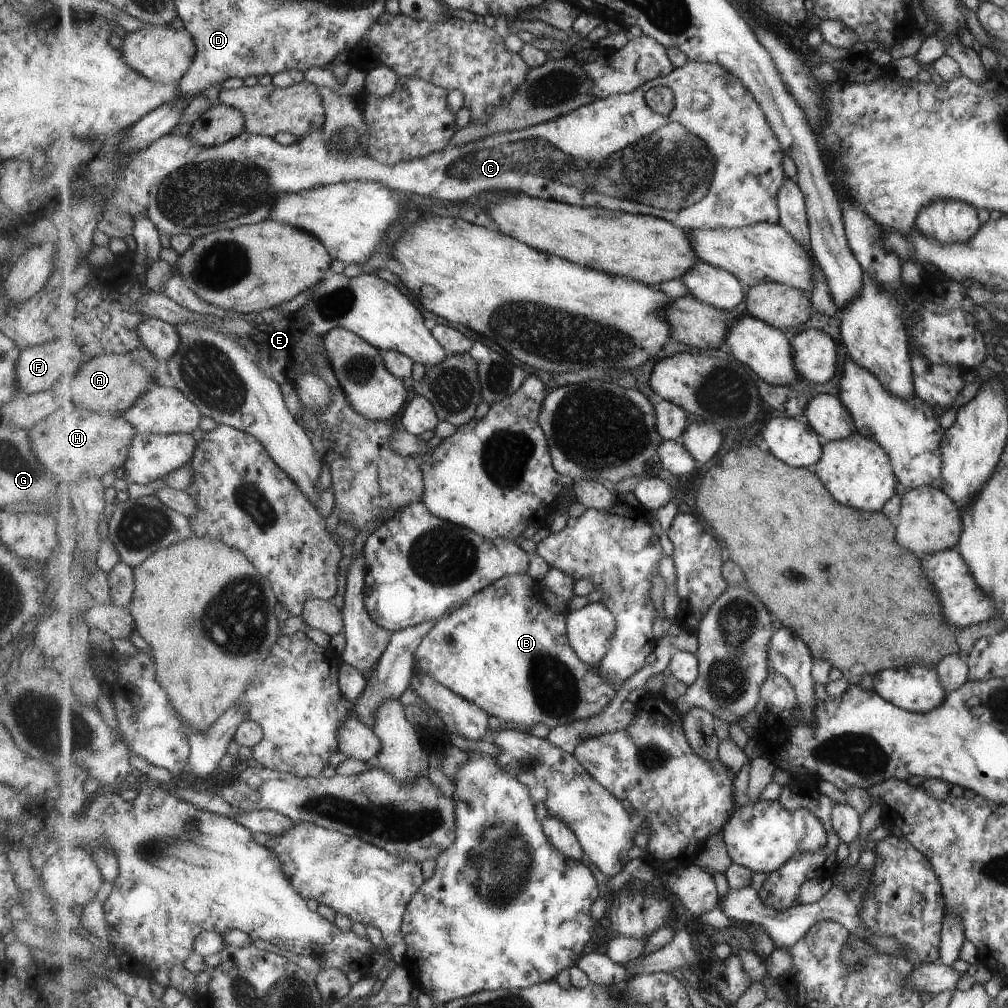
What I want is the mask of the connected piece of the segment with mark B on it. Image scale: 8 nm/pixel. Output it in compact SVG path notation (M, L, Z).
M529 574L507 575L493 582L488 587L476 592L465 604L446 612L438 623L427 633L423 642L417 647L414 654L414 672L431 675L437 682L450 688L453 692L468 698L471 702L479 705L490 716L500 719L501 724L513 721L515 724L523 724L533 728L537 724L545 724L550 729L559 725L571 724L573 721L588 719L599 714L609 702L615 698L616 686L610 683L604 676L601 676L598 667L587 664L575 652L568 637L568 615L565 611L558 611L546 603L542 590L537 585L538 581L531 578Z

